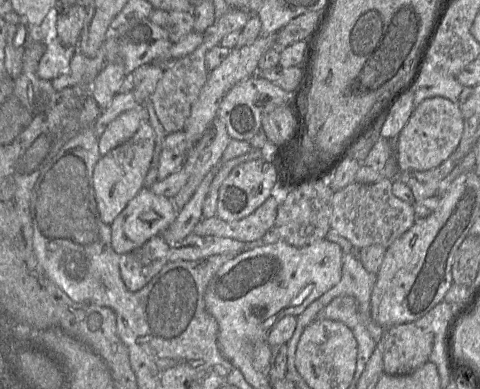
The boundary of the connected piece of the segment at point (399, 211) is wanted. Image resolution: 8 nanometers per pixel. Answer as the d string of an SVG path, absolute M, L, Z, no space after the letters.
M383 177L372 184L355 181L339 191L335 191L332 197L331 229L348 239L355 249L362 249L370 245L381 245L388 248L417 220L413 205L396 197L392 192L392 185L392 179Z

